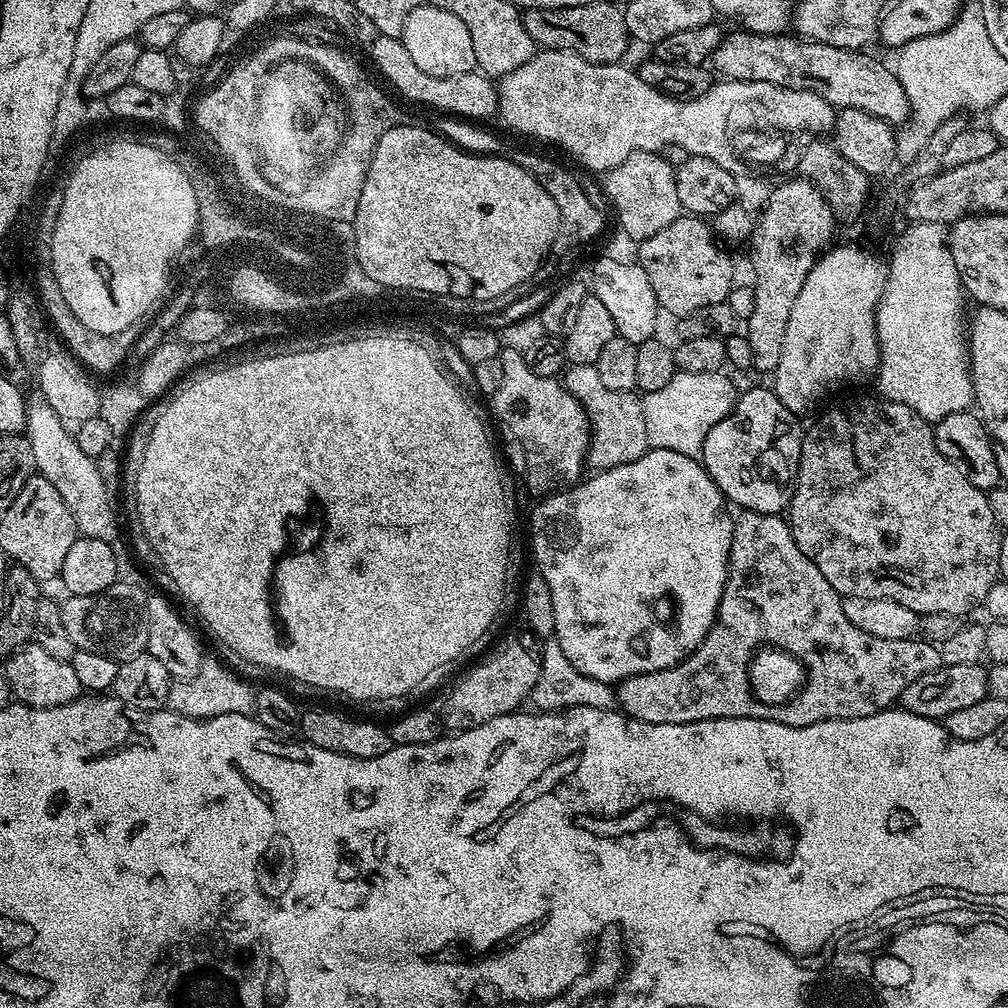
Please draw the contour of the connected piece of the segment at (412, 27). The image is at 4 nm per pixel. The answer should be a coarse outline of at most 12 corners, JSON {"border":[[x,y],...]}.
{"border":[[421,2],[399,38],[426,74],[476,68],[466,22]]}

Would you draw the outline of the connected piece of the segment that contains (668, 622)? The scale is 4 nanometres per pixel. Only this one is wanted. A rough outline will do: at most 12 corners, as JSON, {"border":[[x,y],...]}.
{"border":[[652,448],[545,496],[554,638],[616,686],[716,621],[734,520]]}

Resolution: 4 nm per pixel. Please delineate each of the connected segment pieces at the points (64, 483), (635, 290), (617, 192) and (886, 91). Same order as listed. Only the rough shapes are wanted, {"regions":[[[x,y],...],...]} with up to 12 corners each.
{"regions":[[[42,398],[28,405],[34,462],[80,536],[115,545],[95,459]],[[639,262],[596,267],[592,295],[635,345],[657,335],[662,309]],[[635,152],[603,173],[615,223],[633,242],[682,209],[676,169]],[[795,34],[725,35],[726,80],[811,90],[833,108],[909,118],[895,71]]]}

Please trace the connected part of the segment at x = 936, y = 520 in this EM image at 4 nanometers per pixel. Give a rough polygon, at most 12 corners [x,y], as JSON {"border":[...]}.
{"border":[[910,406],[824,412],[786,509],[841,596],[961,618],[985,489]]}

